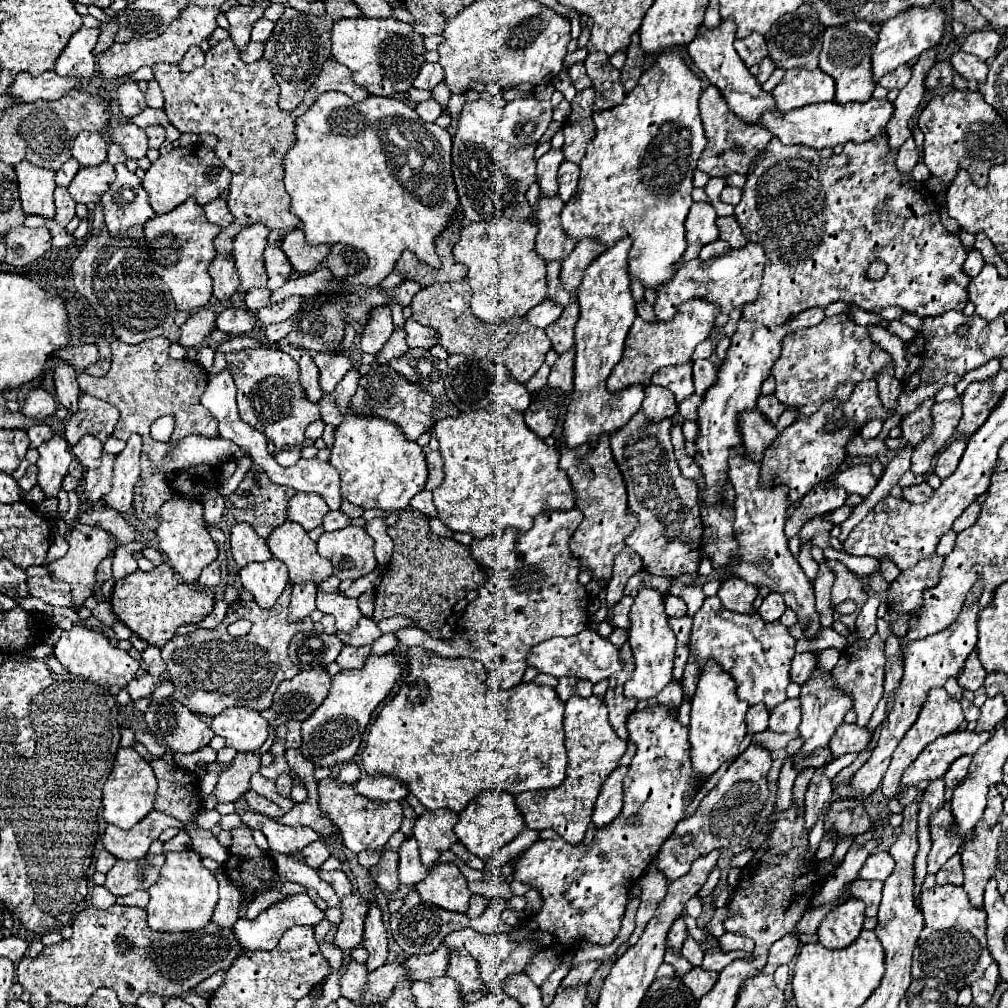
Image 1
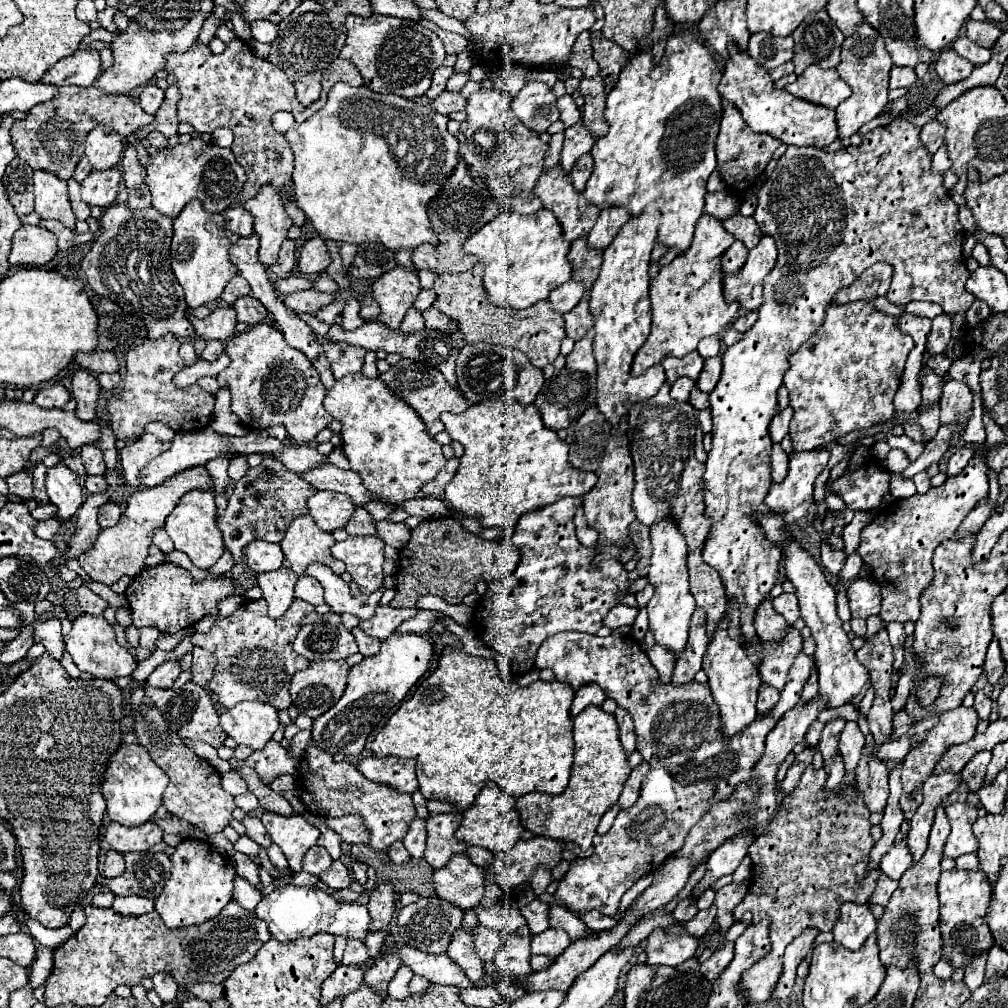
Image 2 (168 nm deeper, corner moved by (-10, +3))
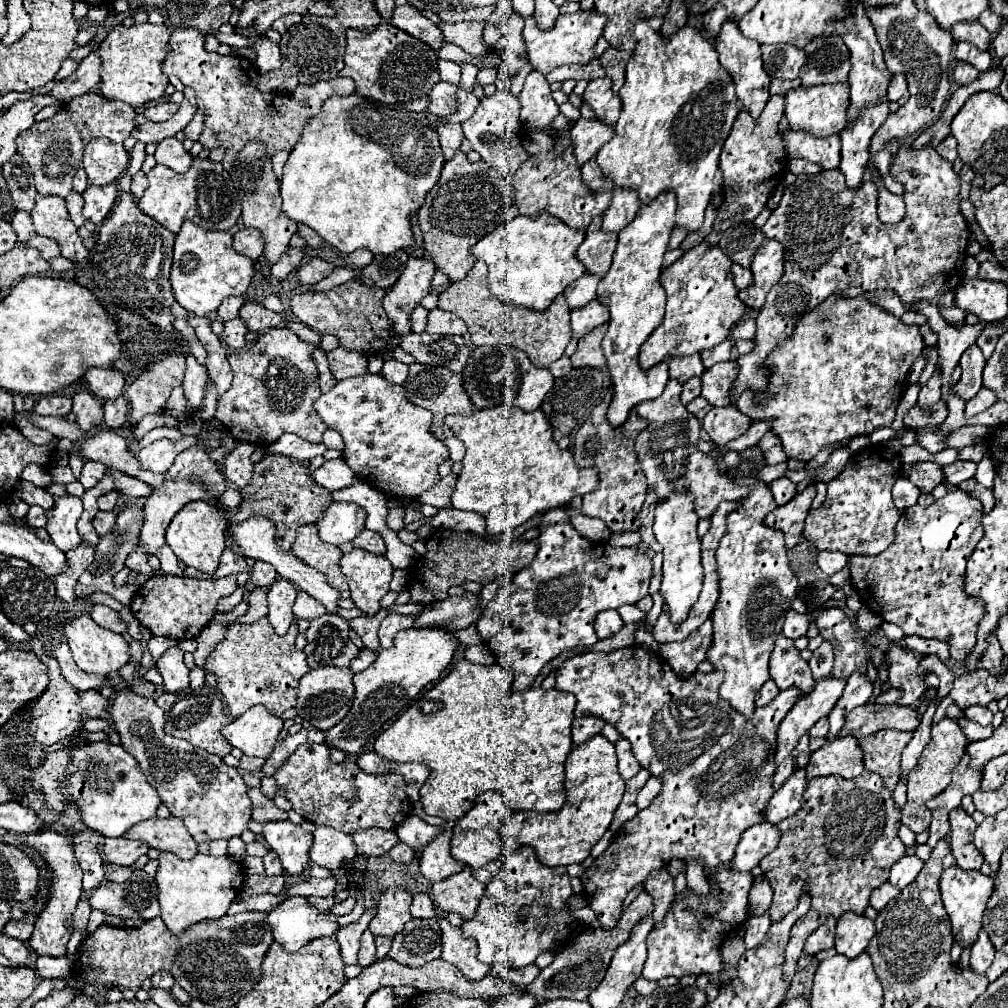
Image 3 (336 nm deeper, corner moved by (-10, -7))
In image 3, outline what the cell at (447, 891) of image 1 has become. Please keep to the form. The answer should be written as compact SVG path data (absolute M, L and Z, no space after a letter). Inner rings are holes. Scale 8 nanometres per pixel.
M464 866L464 870L456 876L432 884L432 898L436 900L436 906L444 912L458 912L462 920L474 918L482 894L484 884L472 878L470 866Z

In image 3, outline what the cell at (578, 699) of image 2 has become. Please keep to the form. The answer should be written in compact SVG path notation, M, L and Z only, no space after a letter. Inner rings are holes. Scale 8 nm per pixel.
M582 716L582 718L574 718L572 724L572 740L574 746L580 746L584 742L588 742L588 738L600 734L604 728L604 722L596 716Z

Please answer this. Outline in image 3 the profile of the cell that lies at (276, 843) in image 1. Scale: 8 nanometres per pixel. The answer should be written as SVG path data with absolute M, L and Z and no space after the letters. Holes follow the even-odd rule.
M290 820L264 824L264 840L278 854L288 874L300 874L310 860L308 848L312 846L312 834Z

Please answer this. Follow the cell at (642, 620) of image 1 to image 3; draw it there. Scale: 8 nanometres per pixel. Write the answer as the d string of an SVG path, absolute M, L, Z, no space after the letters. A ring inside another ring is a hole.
M676 492L676 494L670 494L666 502L658 504L656 520L654 520L654 536L664 546L662 550L664 552L664 566L662 566L664 580L662 580L660 594L666 606L670 608L672 622L676 624L680 624L688 616L688 610L698 600L702 582L704 582L702 564L700 564L700 538L698 538L696 526L698 526L698 518L694 512L692 494Z

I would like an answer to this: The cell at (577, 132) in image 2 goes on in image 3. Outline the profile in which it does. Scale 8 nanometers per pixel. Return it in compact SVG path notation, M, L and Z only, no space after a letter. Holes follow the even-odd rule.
M580 118L570 130L570 138L574 144L574 154L576 154L578 164L582 166L586 160L596 156L598 150L612 136L614 136L614 126L604 126L604 122L600 122L598 118L590 118L590 120Z

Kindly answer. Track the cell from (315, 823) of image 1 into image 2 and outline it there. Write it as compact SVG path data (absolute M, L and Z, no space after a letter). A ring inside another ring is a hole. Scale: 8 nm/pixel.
M348 814L342 818L324 818L324 824L340 834L340 838L348 844L352 842L368 842L368 832L358 814Z

